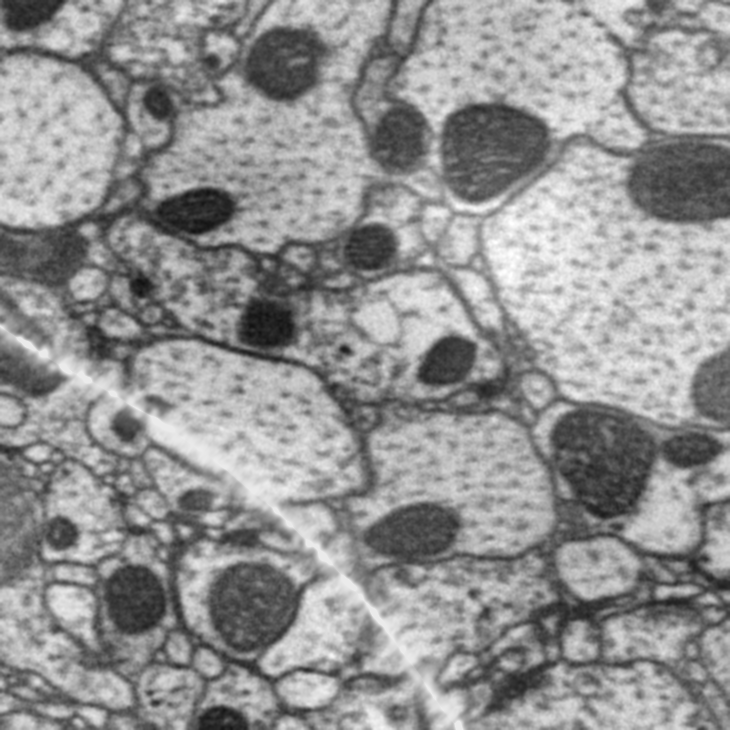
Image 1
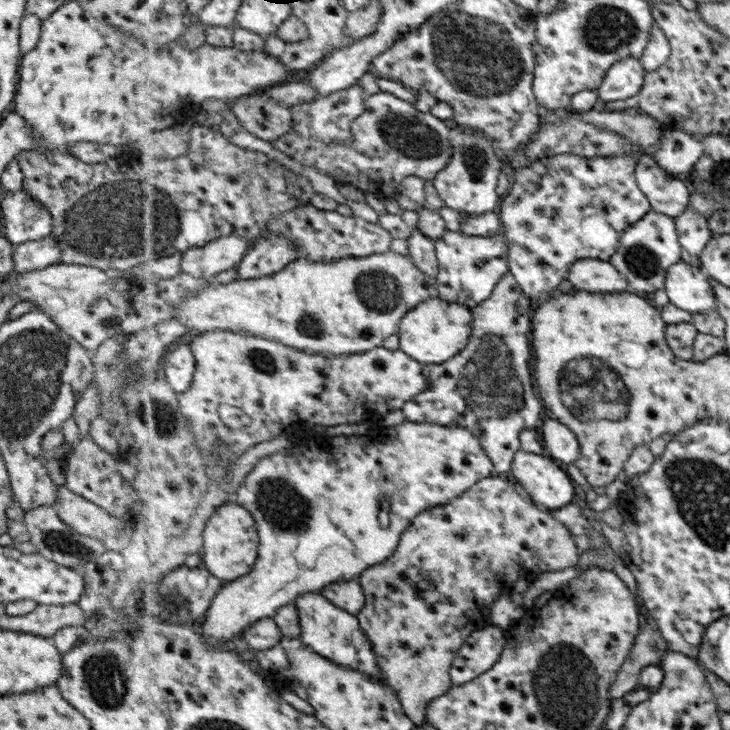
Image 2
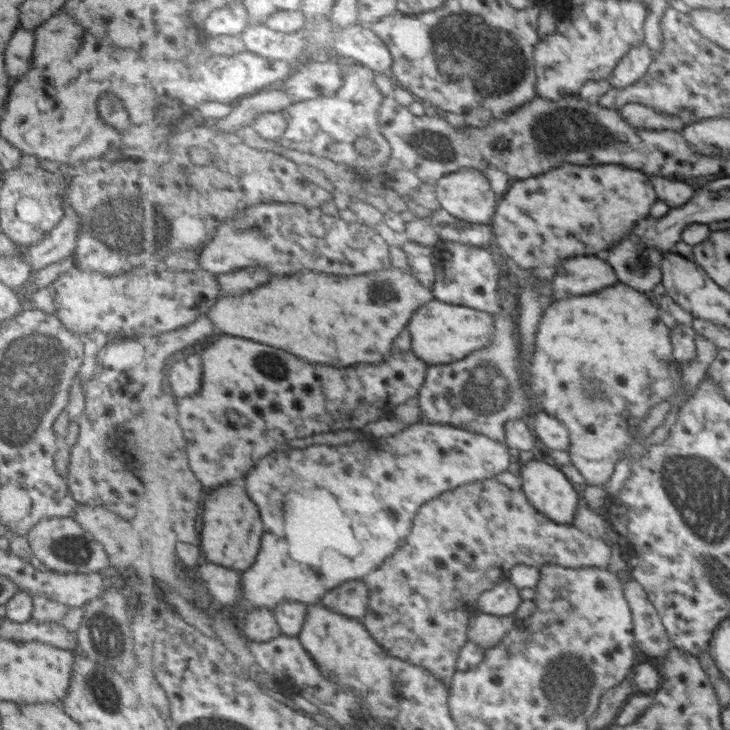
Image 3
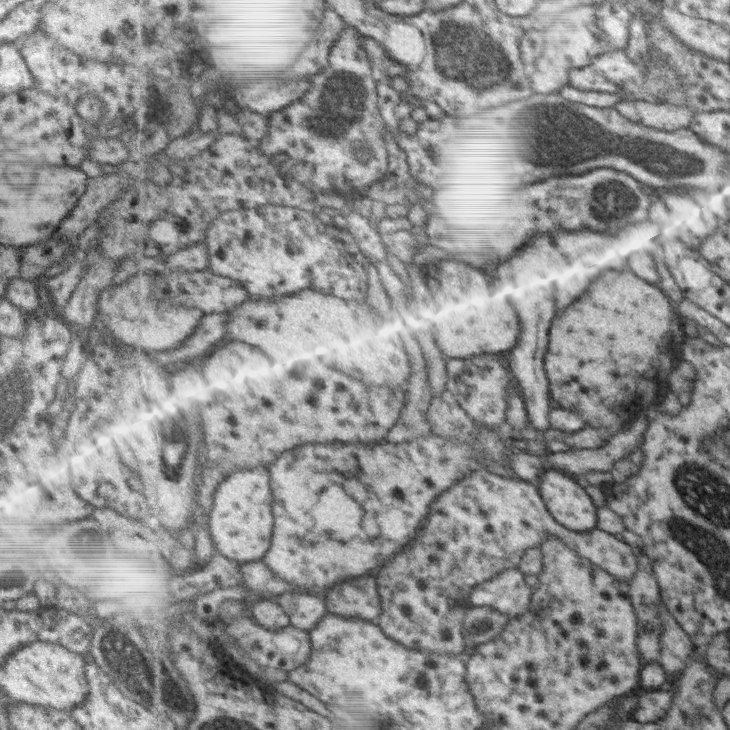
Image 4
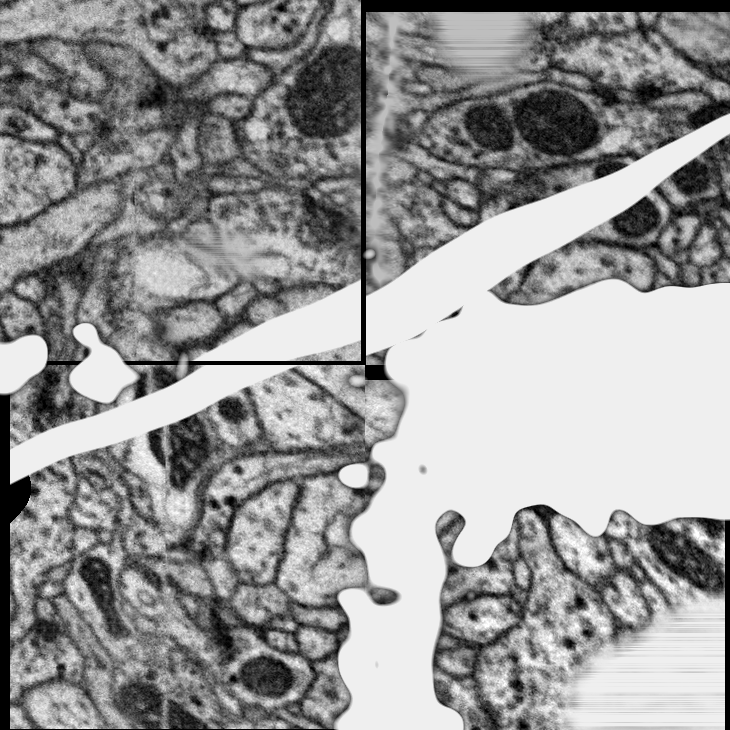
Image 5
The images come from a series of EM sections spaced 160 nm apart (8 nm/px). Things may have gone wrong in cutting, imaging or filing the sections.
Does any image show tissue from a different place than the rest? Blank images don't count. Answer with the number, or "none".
1

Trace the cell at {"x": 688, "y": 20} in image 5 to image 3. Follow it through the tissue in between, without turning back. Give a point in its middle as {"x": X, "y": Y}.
{"x": 729, "y": 29}

